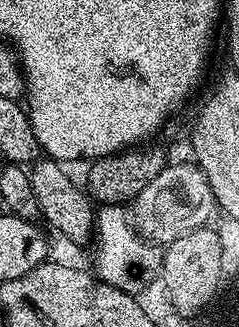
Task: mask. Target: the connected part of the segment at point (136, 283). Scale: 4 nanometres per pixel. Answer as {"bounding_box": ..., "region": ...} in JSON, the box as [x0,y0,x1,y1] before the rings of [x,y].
{"bounding_box":[92,204,162,294],"region":[[[107,204],[96,209],[95,240],[96,236],[97,249],[93,252],[92,267],[97,279],[124,292],[137,294],[153,275],[158,275],[162,267],[162,253],[137,233],[122,205]]]}

